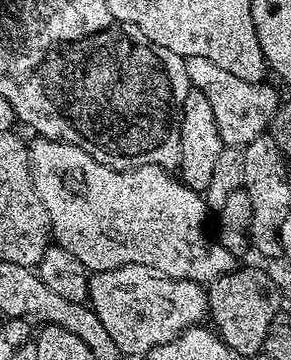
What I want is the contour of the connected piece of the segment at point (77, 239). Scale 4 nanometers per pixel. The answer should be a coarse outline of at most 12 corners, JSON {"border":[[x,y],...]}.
{"border":[[27,146],[52,241],[86,270],[208,284],[235,255],[158,166]]}

